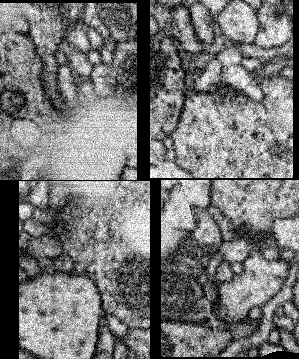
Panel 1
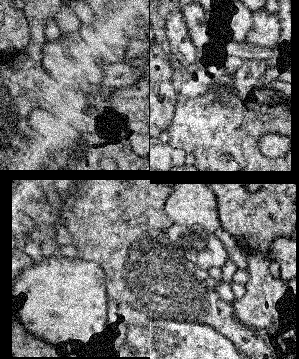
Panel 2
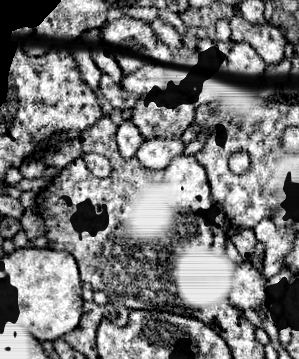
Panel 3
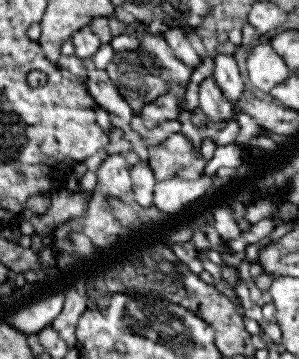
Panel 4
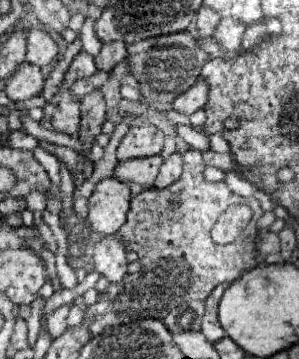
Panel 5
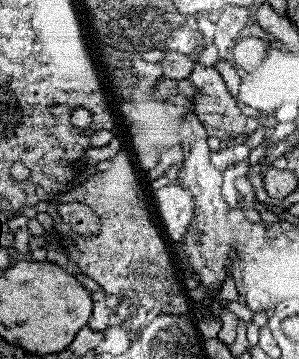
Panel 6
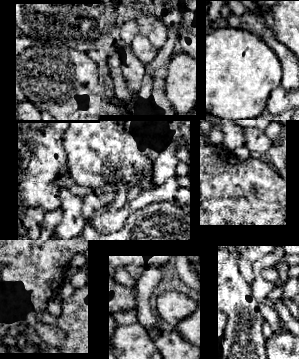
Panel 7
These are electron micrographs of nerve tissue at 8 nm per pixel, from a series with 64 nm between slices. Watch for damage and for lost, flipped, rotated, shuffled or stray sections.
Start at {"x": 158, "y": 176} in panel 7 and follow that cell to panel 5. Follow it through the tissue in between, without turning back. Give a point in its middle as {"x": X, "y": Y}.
{"x": 109, "y": 260}

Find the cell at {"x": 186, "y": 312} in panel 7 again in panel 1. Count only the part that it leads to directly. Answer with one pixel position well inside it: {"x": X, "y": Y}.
{"x": 240, "y": 24}

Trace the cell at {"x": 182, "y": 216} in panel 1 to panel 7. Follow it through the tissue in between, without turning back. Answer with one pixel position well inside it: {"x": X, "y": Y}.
{"x": 184, "y": 82}

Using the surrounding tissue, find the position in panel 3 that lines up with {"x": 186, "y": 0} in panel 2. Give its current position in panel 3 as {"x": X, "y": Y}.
{"x": 200, "y": 27}

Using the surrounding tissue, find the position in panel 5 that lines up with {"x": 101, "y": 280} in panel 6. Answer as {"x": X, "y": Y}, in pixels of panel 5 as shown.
{"x": 211, "y": 285}

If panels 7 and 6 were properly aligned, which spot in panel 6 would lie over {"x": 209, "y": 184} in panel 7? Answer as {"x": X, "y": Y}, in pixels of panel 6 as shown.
{"x": 35, "y": 75}

